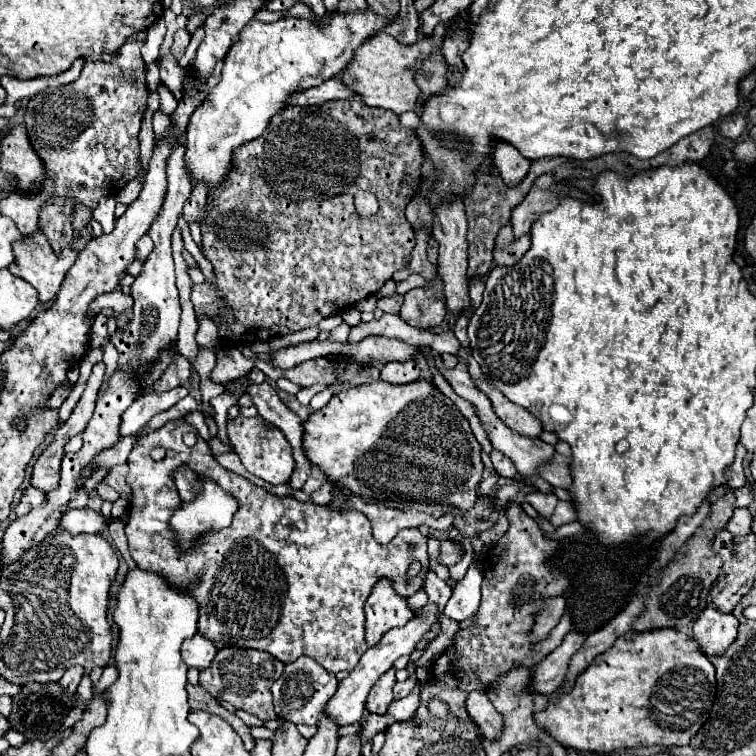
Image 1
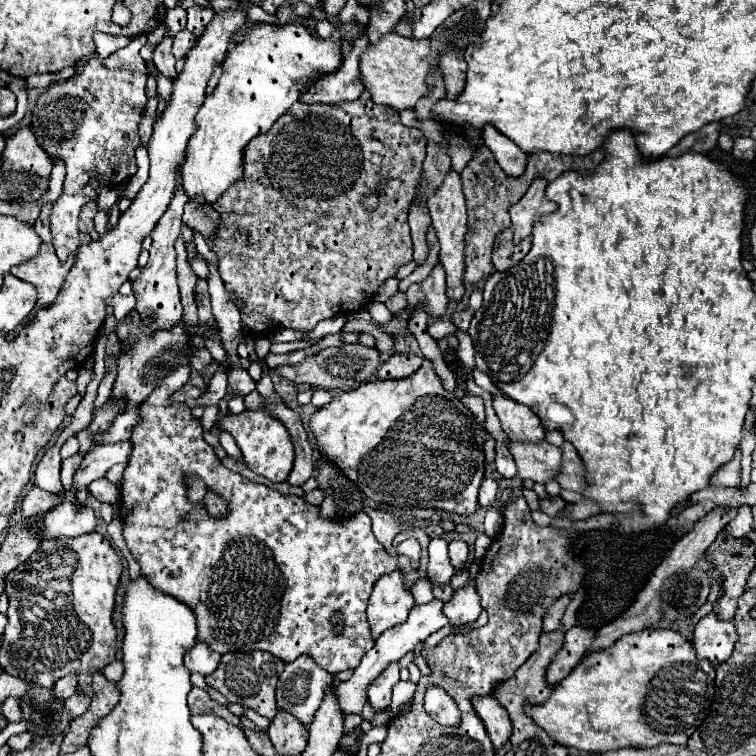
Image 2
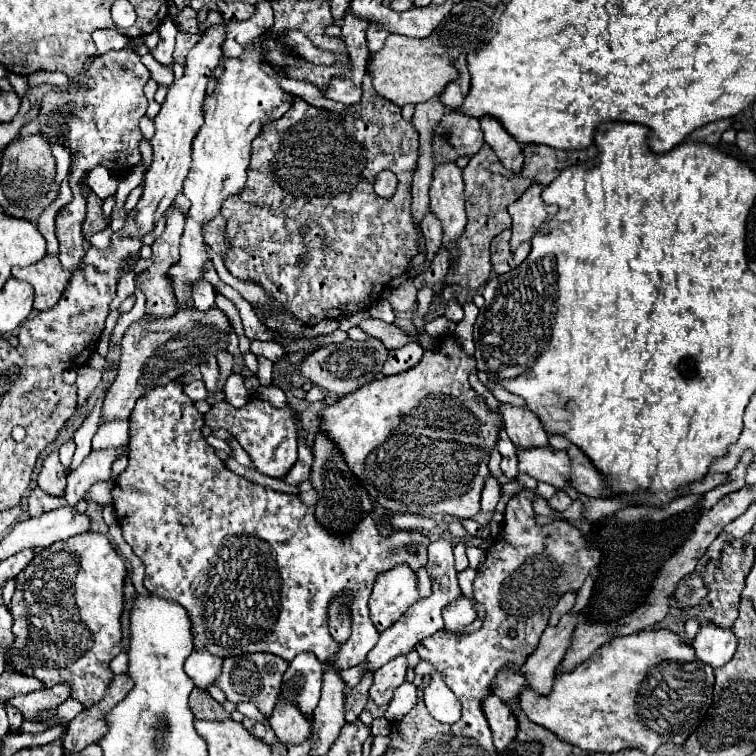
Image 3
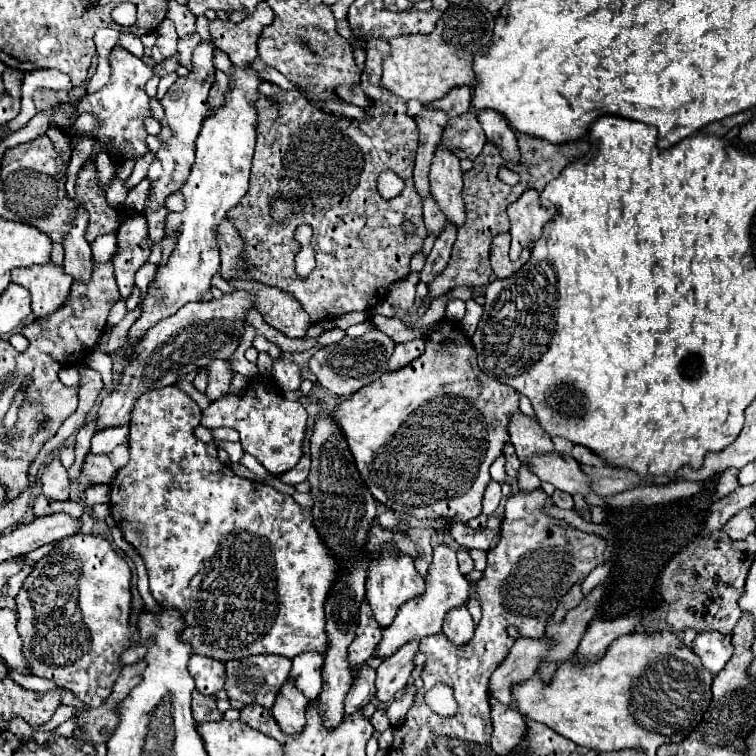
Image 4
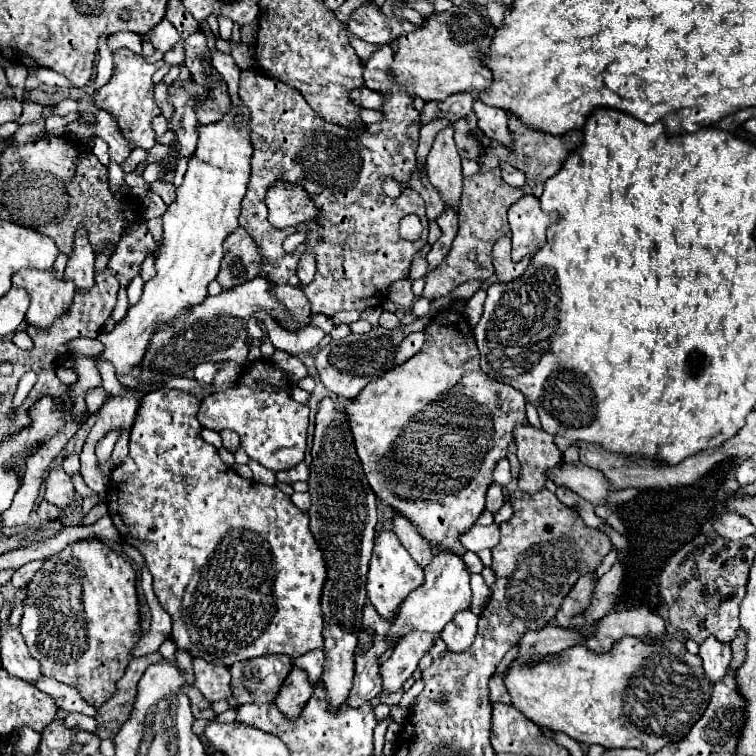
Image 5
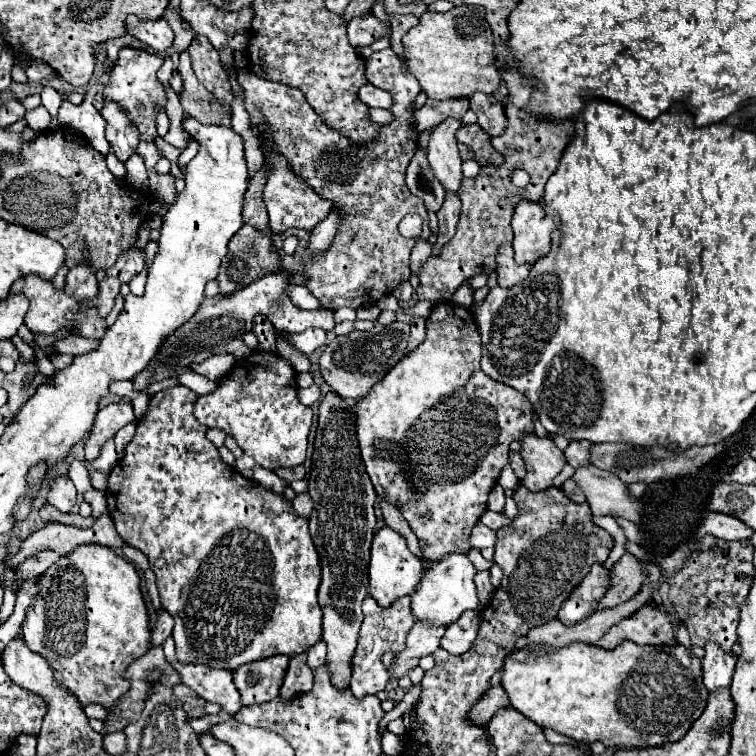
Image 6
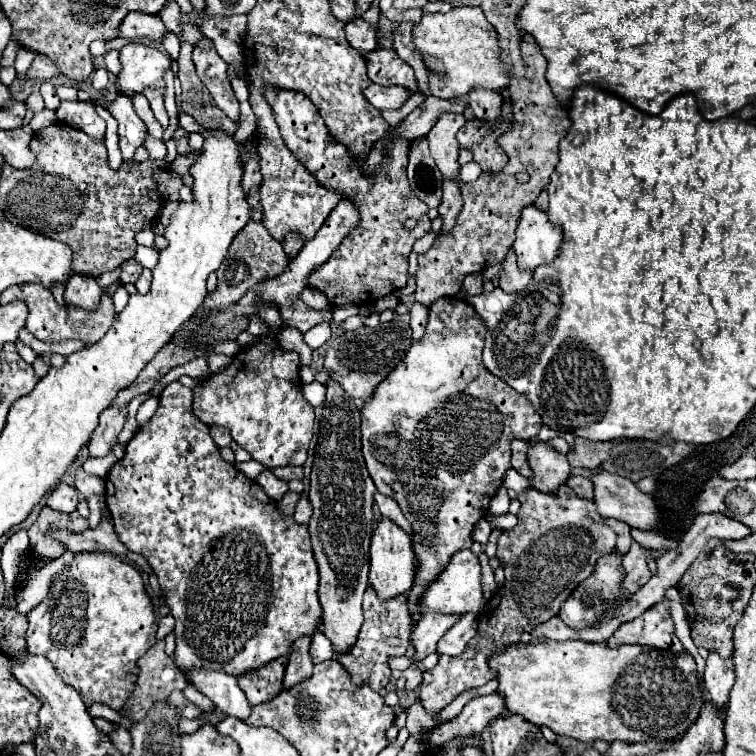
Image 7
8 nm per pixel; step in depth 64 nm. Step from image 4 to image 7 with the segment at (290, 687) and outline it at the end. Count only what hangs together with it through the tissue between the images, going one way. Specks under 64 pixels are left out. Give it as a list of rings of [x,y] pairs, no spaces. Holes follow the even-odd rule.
[[[302,636],[296,640],[296,644],[292,644],[292,652],[288,656],[284,674],[284,688],[298,684],[300,680],[312,674],[312,660],[308,656],[308,648],[310,648],[310,636]]]

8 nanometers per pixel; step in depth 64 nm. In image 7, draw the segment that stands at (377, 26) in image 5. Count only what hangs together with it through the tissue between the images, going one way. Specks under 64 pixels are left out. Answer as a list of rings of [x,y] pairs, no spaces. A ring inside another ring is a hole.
[[[362,18],[346,24],[346,38],[348,38],[350,46],[356,52],[360,52],[362,56],[376,50],[376,34],[374,34],[372,26],[368,22],[364,22]]]

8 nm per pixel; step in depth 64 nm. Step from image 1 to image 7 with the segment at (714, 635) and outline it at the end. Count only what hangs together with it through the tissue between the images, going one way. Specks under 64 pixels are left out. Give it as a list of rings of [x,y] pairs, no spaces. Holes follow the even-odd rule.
[[[710,652],[704,670],[704,684],[710,694],[710,700],[716,704],[716,710],[724,710],[728,704],[728,692],[734,684],[734,668],[732,660],[722,660],[714,652]]]

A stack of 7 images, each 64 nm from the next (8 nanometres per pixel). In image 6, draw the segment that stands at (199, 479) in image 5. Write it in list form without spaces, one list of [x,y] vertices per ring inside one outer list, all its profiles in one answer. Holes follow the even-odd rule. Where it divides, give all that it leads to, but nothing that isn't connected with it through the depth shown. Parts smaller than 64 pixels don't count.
[[[180,384],[174,386],[174,388],[166,388],[166,390],[158,392],[156,396],[152,396],[148,414],[144,416],[144,420],[138,422],[136,434],[134,434],[132,442],[126,446],[124,456],[110,470],[106,498],[108,498],[108,510],[110,510],[110,516],[116,524],[116,530],[128,546],[132,546],[132,548],[136,548],[136,550],[140,550],[148,556],[150,568],[156,574],[162,606],[170,612],[170,616],[176,622],[176,626],[172,630],[172,638],[176,640],[176,656],[182,664],[198,662],[198,664],[204,664],[204,666],[210,666],[210,668],[224,668],[224,670],[234,672],[242,664],[264,660],[264,658],[270,658],[270,656],[276,656],[276,654],[294,656],[296,652],[306,652],[310,648],[310,644],[316,644],[316,640],[322,638],[322,610],[318,606],[320,558],[316,556],[316,548],[310,540],[308,520],[298,516],[294,512],[292,504],[286,502],[284,496],[278,496],[278,494],[274,498],[276,508],[268,508],[266,506],[266,494],[268,496],[272,496],[272,494],[266,492],[254,480],[244,478],[236,468],[222,462],[218,448],[206,438],[208,428],[204,424],[200,424],[192,414],[192,406],[196,402],[196,396],[198,396],[196,392],[192,392],[190,388],[180,386]]]

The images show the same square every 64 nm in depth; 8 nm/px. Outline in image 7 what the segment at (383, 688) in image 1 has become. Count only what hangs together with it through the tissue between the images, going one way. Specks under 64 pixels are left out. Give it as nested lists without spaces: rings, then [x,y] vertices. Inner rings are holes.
[[[424,612],[420,622],[412,630],[410,644],[414,648],[412,660],[422,660],[428,654],[436,652],[438,640],[444,636],[452,624],[456,624],[462,618],[462,614],[442,614],[442,612]]]

